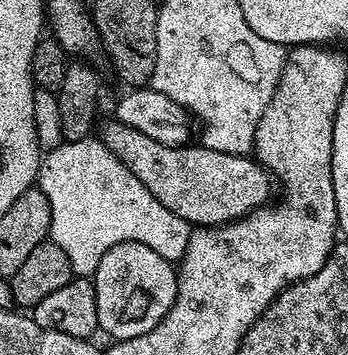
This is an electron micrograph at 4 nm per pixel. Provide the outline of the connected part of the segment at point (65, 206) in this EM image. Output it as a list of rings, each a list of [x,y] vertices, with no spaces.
[[[59,146],[42,154],[36,186],[51,205],[49,239],[67,253],[74,276],[92,277],[99,269],[99,261],[103,261],[103,253],[127,241],[147,245],[170,261],[185,256],[191,225],[183,217],[175,217],[167,205],[159,205],[147,185],[119,157],[104,149],[65,150]]]

